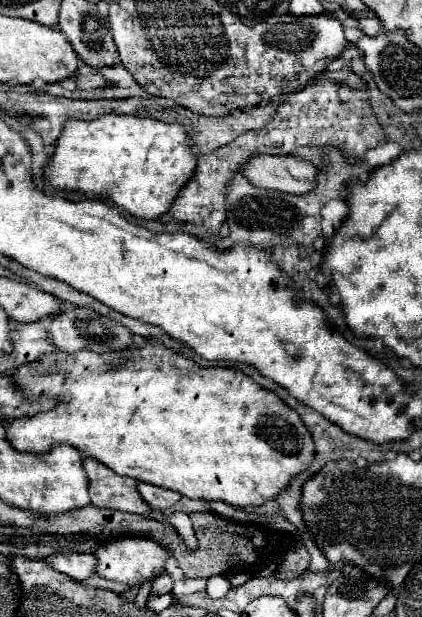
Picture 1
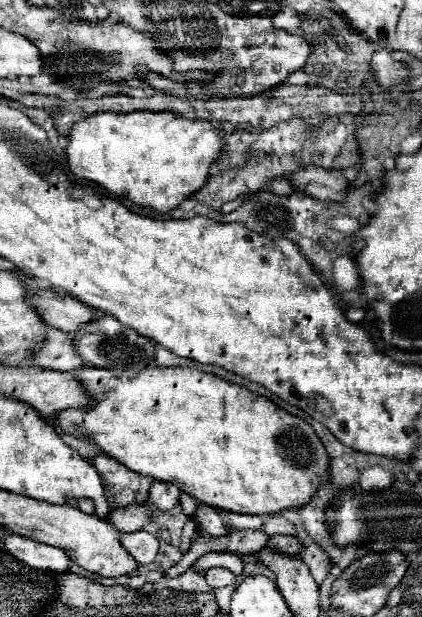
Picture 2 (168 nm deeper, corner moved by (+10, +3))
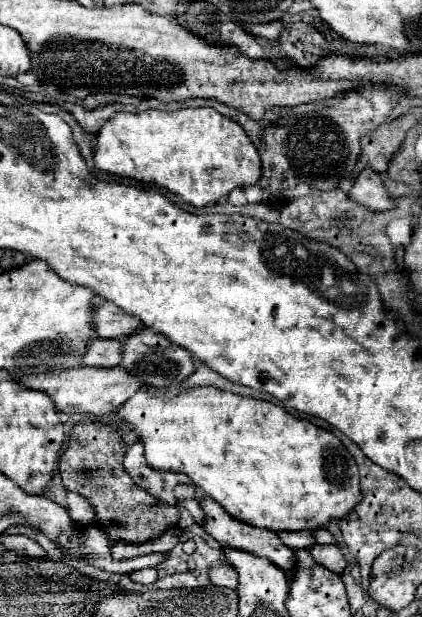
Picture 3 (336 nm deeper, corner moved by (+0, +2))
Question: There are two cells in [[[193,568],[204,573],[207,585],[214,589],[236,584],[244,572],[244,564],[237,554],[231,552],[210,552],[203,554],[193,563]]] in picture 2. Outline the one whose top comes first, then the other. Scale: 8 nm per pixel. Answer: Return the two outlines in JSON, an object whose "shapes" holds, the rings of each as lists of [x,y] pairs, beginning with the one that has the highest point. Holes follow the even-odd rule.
{"shapes":[[[[210,552],[203,554],[193,563],[193,568],[204,573],[209,568],[223,567],[233,572],[237,577],[243,574],[244,564],[237,554],[231,552]]],[[[211,567],[204,572],[204,576],[207,585],[212,588],[212,590],[232,586],[232,584],[236,584],[236,580],[238,579],[233,572],[223,567]]]]}

